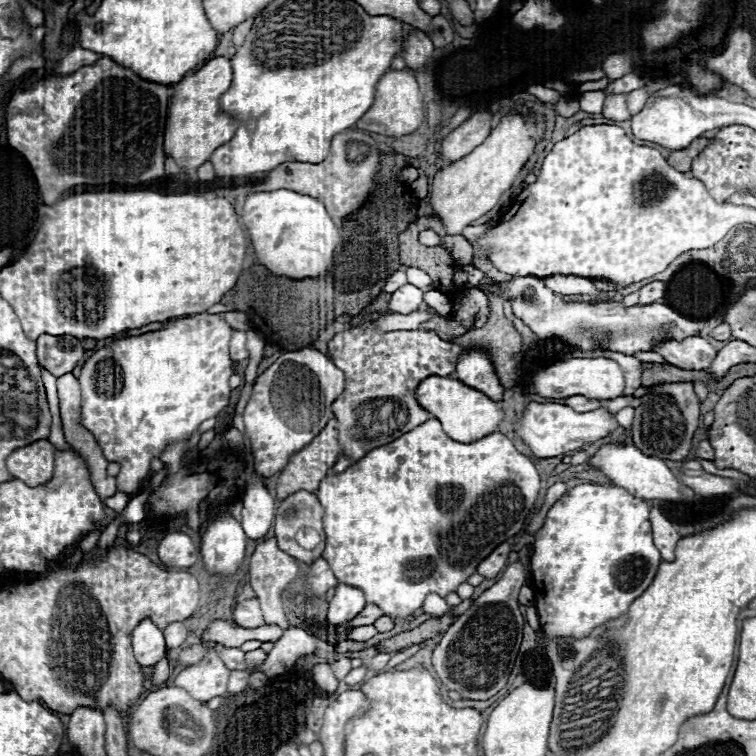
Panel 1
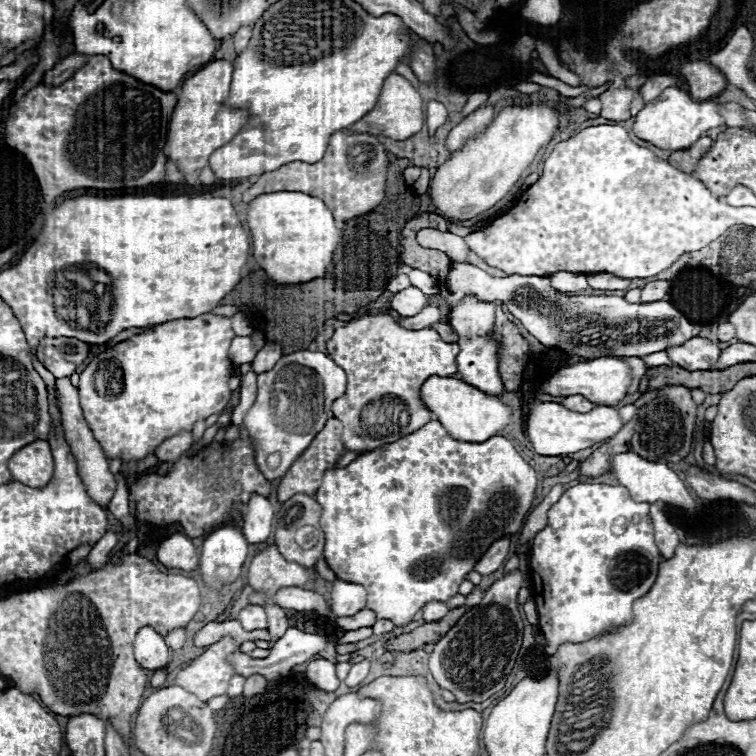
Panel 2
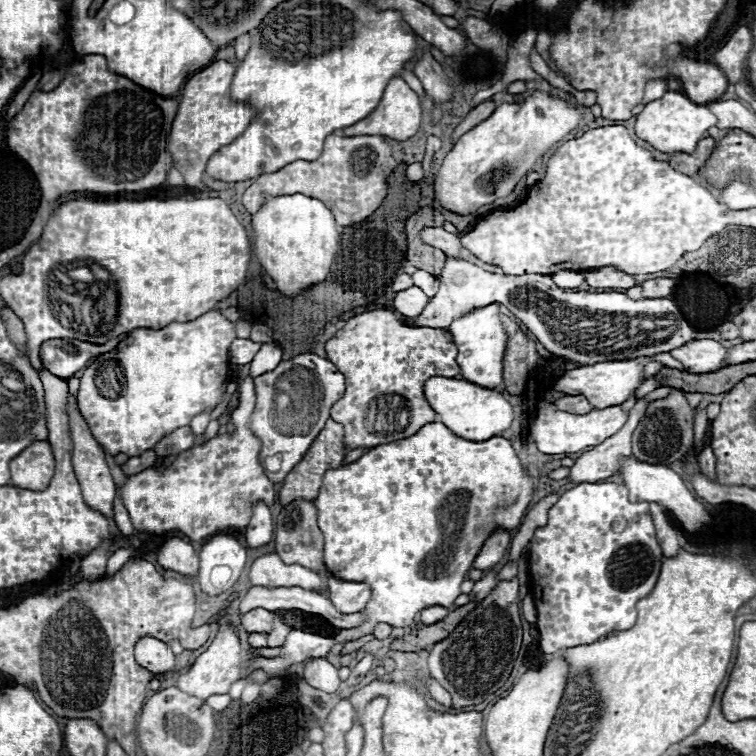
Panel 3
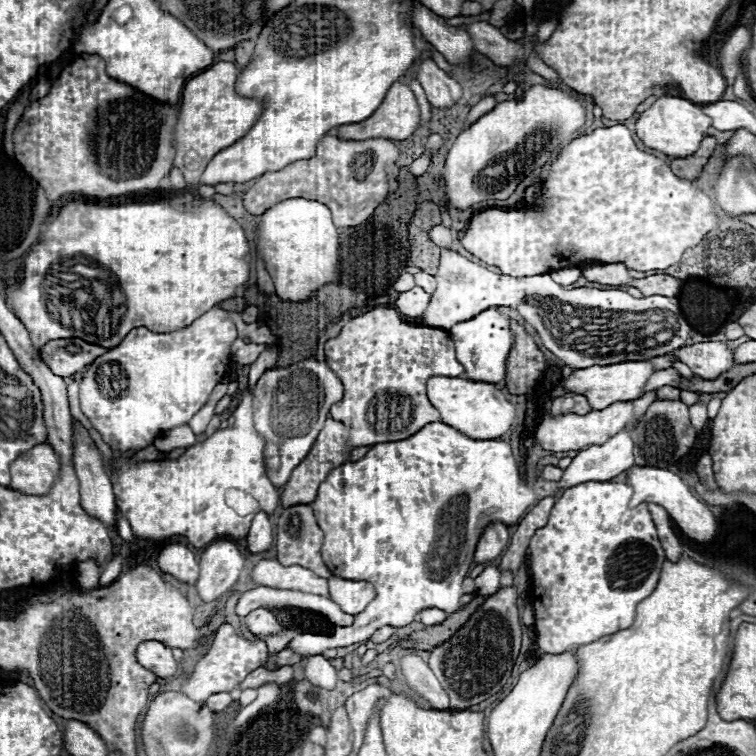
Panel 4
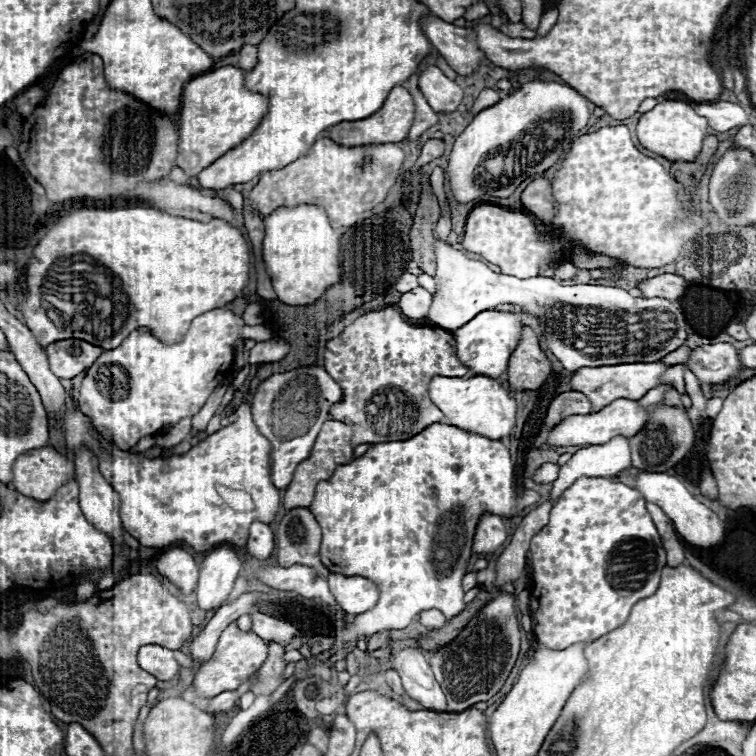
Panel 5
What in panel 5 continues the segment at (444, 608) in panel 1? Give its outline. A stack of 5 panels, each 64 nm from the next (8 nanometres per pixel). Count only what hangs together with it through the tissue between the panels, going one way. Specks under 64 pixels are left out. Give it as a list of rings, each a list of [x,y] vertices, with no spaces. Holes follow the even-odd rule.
[[[438,610],[422,612],[422,614],[418,616],[418,620],[420,620],[420,624],[426,626],[428,630],[430,630],[430,628],[444,628],[446,622],[448,622],[448,620],[442,616],[442,612],[438,612]]]

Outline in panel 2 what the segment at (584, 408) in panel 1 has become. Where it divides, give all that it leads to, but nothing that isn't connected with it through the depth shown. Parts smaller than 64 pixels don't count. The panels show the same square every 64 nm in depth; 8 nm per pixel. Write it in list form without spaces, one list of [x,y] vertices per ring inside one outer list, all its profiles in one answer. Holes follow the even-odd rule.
[[[566,396],[564,402],[562,402],[562,406],[568,408],[568,410],[572,410],[572,412],[590,412],[592,408],[596,408],[596,404],[592,404],[584,396]]]

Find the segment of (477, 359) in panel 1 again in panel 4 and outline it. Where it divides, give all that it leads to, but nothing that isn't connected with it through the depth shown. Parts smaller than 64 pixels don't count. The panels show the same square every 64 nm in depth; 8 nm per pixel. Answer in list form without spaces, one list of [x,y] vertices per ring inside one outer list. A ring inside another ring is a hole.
[[[488,308],[472,320],[450,328],[450,336],[456,342],[456,358],[466,368],[466,376],[470,376],[470,380],[490,380],[490,384],[498,384],[504,378],[506,358],[514,344],[510,318],[502,316],[496,308]]]

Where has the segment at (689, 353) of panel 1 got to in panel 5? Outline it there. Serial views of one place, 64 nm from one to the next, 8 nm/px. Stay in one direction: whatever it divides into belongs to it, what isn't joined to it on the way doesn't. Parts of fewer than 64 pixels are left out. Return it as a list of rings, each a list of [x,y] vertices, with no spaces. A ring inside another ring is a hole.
[[[728,342],[698,346],[690,352],[688,366],[704,384],[724,384],[744,368],[740,364],[738,350]]]

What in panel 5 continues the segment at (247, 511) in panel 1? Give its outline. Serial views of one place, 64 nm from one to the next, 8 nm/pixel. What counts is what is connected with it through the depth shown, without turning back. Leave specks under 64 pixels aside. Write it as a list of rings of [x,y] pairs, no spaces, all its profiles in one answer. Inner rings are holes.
[[[254,522],[250,526],[250,536],[248,536],[248,554],[258,558],[258,560],[268,560],[272,550],[274,550],[274,532],[270,530],[268,524]]]

